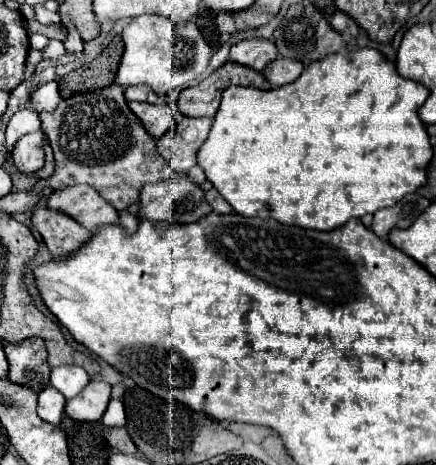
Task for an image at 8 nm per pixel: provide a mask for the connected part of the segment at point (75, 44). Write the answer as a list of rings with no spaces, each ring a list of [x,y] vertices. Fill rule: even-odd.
[[[62,18],[62,24],[68,28],[68,36],[66,36],[66,40],[64,40],[66,52],[70,52],[70,54],[82,52],[82,40],[80,40],[80,34],[76,34],[76,28],[70,28],[66,18]]]

